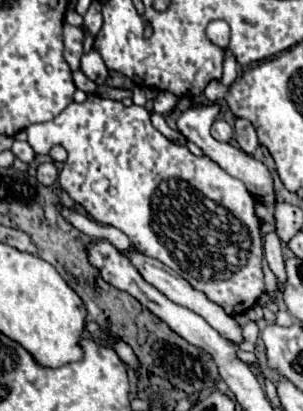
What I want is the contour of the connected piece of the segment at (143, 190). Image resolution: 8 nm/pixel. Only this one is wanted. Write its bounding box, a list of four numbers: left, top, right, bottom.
[25,94,265,316]

